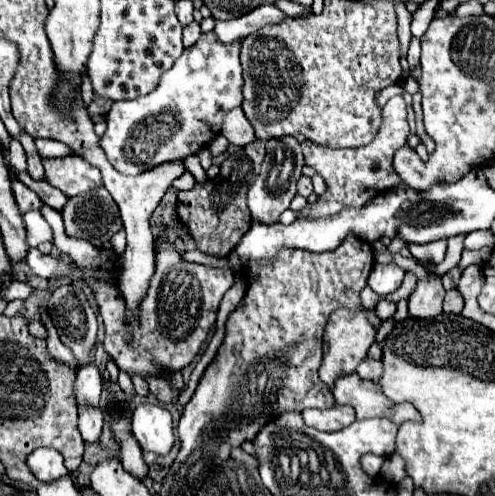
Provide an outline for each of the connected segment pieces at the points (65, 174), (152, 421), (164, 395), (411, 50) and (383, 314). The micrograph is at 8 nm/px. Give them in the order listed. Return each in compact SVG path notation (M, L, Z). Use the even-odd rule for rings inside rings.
M78 156L46 158L42 160L42 164L44 164L46 182L62 190L68 198L84 194L102 184L100 170L90 166L86 160Z
M140 402L130 416L132 434L142 446L156 454L166 454L174 446L172 416L166 408L152 402Z
M146 376L146 382L148 382L148 386L150 386L150 392L154 392L154 394L158 396L158 400L164 402L164 404L172 404L174 398L178 396L178 390L172 390L172 386L170 386L166 380Z
M412 38L410 40L410 46L408 46L408 64L412 68L418 62L420 62L420 40L418 38Z
M380 299L375 308L375 312L381 320L385 320L394 315L396 308L397 307L395 303L387 301L385 299Z

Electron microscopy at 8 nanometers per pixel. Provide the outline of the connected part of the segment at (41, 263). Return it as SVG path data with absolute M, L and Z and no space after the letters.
M30 248L28 256L26 256L28 266L32 268L34 274L52 280L52 278L64 278L70 270L70 264L64 264L56 258L52 258L50 254L42 254L38 248Z

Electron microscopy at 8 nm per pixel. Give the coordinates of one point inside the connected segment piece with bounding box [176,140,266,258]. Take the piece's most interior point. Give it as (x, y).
(215, 212)

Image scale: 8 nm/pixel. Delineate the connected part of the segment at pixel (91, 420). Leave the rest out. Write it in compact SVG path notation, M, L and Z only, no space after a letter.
M82 406L82 408L78 408L78 414L80 414L78 430L80 430L82 438L86 442L100 440L100 432L102 432L102 424L104 424L102 410L100 408L92 408L92 406Z

